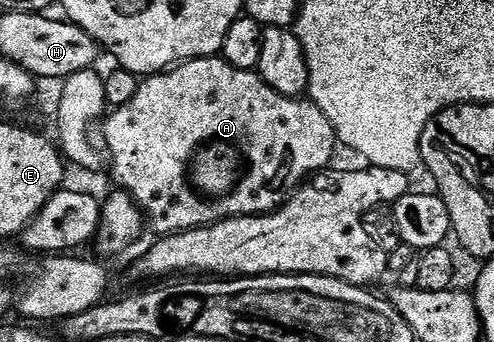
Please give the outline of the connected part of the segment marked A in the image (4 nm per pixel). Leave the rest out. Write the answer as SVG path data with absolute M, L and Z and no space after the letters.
M220 56L215 57L200 57L194 61L186 61L168 71L162 71L146 76L144 80L138 84L137 90L135 91L135 99L131 99L131 103L126 105L116 106L104 118L103 124L105 123L105 145L104 148L107 150L108 160L111 162L111 171L113 167L113 177L118 181L120 188L124 192L129 193L133 197L133 202L140 207L144 220L154 229L154 234L157 235L168 235L171 233L182 233L188 229L201 229L205 225L214 225L217 221L225 221L228 217L256 217L262 213L275 213L290 197L294 196L295 190L302 184L301 181L308 173L317 173L329 160L333 157L333 152L339 149L339 142L337 139L337 133L331 127L331 123L323 115L323 111L319 111L319 107L314 105L312 100L309 99L298 99L296 97L288 97L287 95L279 95L279 91L275 91L270 85L265 84L265 80L261 78L261 74L252 69L237 69L231 63L227 63Z

